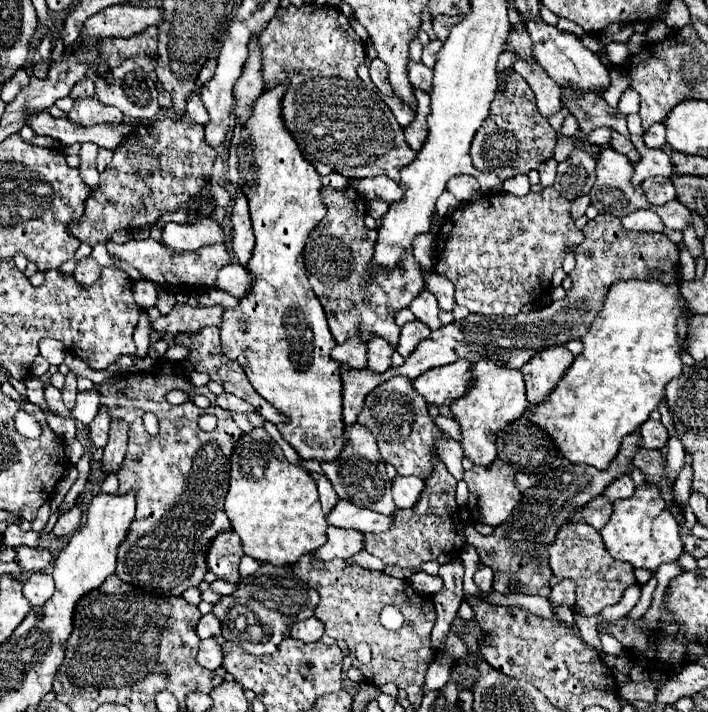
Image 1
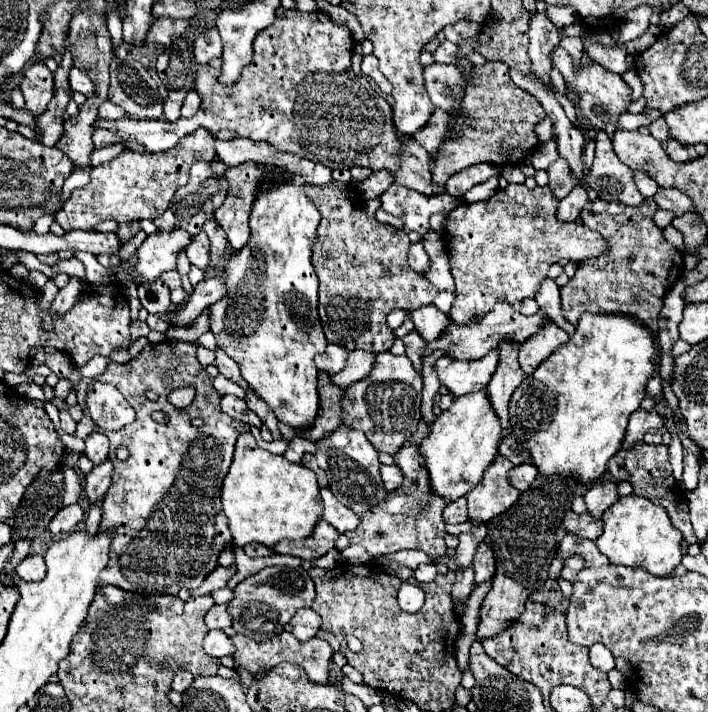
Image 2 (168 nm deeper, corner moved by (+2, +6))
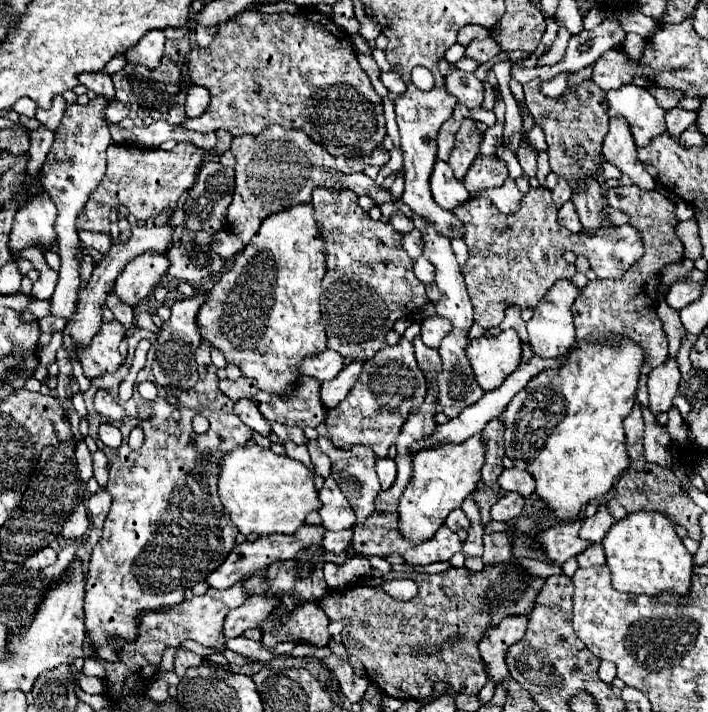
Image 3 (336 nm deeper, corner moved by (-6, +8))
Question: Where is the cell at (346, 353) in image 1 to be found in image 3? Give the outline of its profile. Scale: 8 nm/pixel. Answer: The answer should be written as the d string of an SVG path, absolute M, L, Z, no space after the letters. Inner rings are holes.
M323 350L319 354L307 356L299 366L301 376L311 376L311 378L317 378L321 382L333 380L341 370L343 370L343 360L333 350Z

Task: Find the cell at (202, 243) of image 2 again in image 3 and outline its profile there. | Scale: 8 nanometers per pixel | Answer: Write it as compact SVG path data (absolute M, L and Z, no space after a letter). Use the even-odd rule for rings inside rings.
M219 230L219 234L217 234L217 244L213 244L213 252L219 252L219 256L225 256L225 258L235 256L235 254L241 252L243 248L245 248L245 242L239 240L237 236L233 236L233 234L227 232L227 230Z

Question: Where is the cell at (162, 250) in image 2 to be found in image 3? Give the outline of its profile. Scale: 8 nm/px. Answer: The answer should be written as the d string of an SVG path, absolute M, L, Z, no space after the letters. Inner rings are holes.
M149 252L133 258L115 282L117 298L135 308L167 276L167 268L169 260L165 254L157 256L157 252Z

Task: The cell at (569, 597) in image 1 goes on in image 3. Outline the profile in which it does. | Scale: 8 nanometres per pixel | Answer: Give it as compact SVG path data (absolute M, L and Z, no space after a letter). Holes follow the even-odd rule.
M601 544L589 546L587 550L583 550L583 552L577 556L577 562L579 562L581 568L605 564L605 552L603 552L603 546L601 546Z

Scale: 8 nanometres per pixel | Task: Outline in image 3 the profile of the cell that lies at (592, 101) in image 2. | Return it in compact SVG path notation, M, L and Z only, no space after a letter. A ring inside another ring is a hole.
M633 84L607 92L609 116L623 116L633 132L637 146L647 146L655 136L667 132L665 110L645 90Z

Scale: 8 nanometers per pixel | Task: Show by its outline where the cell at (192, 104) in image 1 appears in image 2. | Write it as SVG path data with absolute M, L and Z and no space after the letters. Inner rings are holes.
M191 90L191 92L187 94L187 98L185 98L185 102L183 102L181 116L183 116L183 118L191 118L191 116L199 110L199 106L201 106L201 98L199 98L199 94L197 94L195 90Z

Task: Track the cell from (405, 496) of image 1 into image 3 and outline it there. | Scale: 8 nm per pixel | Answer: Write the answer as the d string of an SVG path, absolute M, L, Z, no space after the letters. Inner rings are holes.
M379 458L377 460L377 478L379 478L379 484L381 484L381 490L389 490L395 476L397 476L397 464L393 458Z

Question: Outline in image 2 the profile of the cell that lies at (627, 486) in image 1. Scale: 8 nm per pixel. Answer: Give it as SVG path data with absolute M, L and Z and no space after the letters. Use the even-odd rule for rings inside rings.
M609 480L609 482L603 482L603 484L595 484L591 486L587 492L585 492L585 502L587 502L587 510L595 516L595 518L601 518L603 512L615 504L619 500L619 494L617 494L617 482Z

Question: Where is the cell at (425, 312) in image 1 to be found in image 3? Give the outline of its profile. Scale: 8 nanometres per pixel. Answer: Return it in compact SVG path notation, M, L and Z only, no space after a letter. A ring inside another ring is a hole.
M429 316L421 324L421 338L429 348L437 348L441 338L449 334L449 320L441 320L439 316Z

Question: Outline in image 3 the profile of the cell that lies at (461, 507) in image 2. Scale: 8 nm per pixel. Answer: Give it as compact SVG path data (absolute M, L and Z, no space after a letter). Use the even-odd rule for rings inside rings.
M453 510L447 518L445 518L445 526L449 528L449 530L453 530L453 532L457 532L457 530L467 530L469 528L469 520L467 520L467 516L463 514L463 510Z

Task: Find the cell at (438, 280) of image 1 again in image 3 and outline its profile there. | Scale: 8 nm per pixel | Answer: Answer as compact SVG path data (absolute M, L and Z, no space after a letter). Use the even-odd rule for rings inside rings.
M417 228L411 230L411 232L407 232L407 234L403 234L401 242L403 242L403 248L407 250L407 254L413 260L417 260L417 256L423 254L423 240L421 240L421 232L417 232Z

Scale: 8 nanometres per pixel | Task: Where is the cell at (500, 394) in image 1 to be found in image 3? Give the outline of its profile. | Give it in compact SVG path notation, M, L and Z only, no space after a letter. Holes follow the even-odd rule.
M481 434L471 436L465 444L445 444L445 448L429 448L425 452L413 454L413 468L409 484L405 486L399 500L399 532L411 544L421 544L431 540L435 532L443 526L449 512L461 506L471 490L475 490L481 478L481 466L485 464L485 446Z

